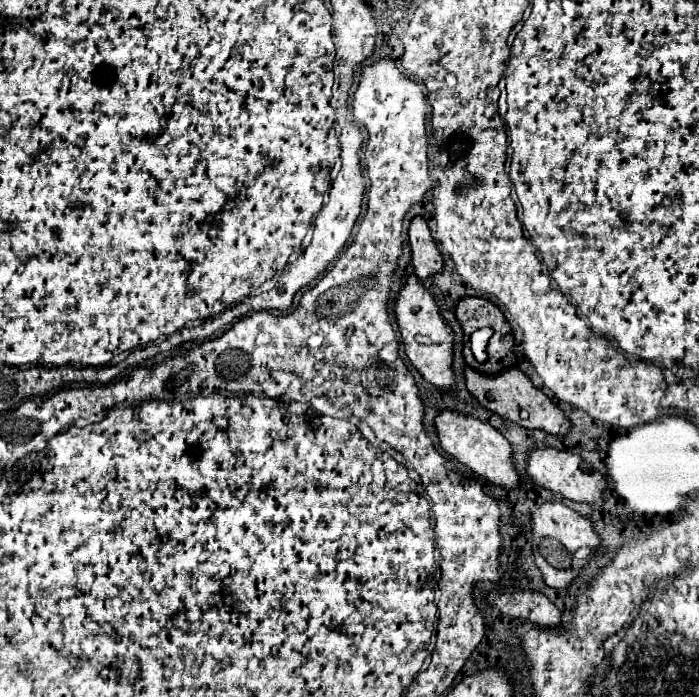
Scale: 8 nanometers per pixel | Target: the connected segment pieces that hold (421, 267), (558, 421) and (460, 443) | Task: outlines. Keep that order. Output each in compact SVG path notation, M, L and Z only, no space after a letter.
M414 217L408 229L410 235L410 249L412 249L412 265L414 265L414 273L424 279L430 275L436 275L442 267L442 255L434 245L434 239L430 235L430 229L426 225L424 217Z
M464 367L464 379L470 395L476 397L482 407L490 409L492 413L498 413L500 417L512 423L518 423L528 429L544 429L552 435L566 435L570 431L570 421L566 419L566 415L540 389L536 389L518 367L504 369L504 373L496 375L478 373L472 367Z
M442 409L442 411L438 411L434 425L436 425L440 445L446 453L454 455L460 463L470 467L476 475L484 477L486 481L490 481L494 485L502 485L508 489L518 487L520 475L516 473L516 469L510 461L510 453L512 453L510 443L490 423L480 421L478 417L472 417L472 415L464 415L464 413L454 411L454 409Z

